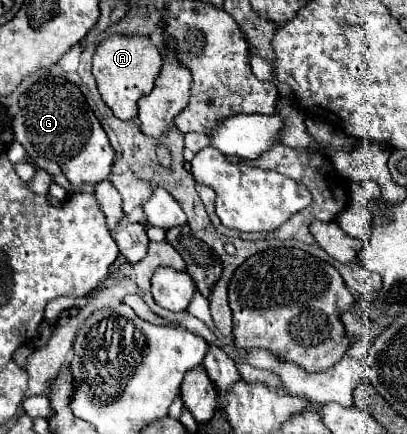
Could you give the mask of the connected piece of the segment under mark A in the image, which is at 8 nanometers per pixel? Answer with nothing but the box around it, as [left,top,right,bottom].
[94,34,162,120]

